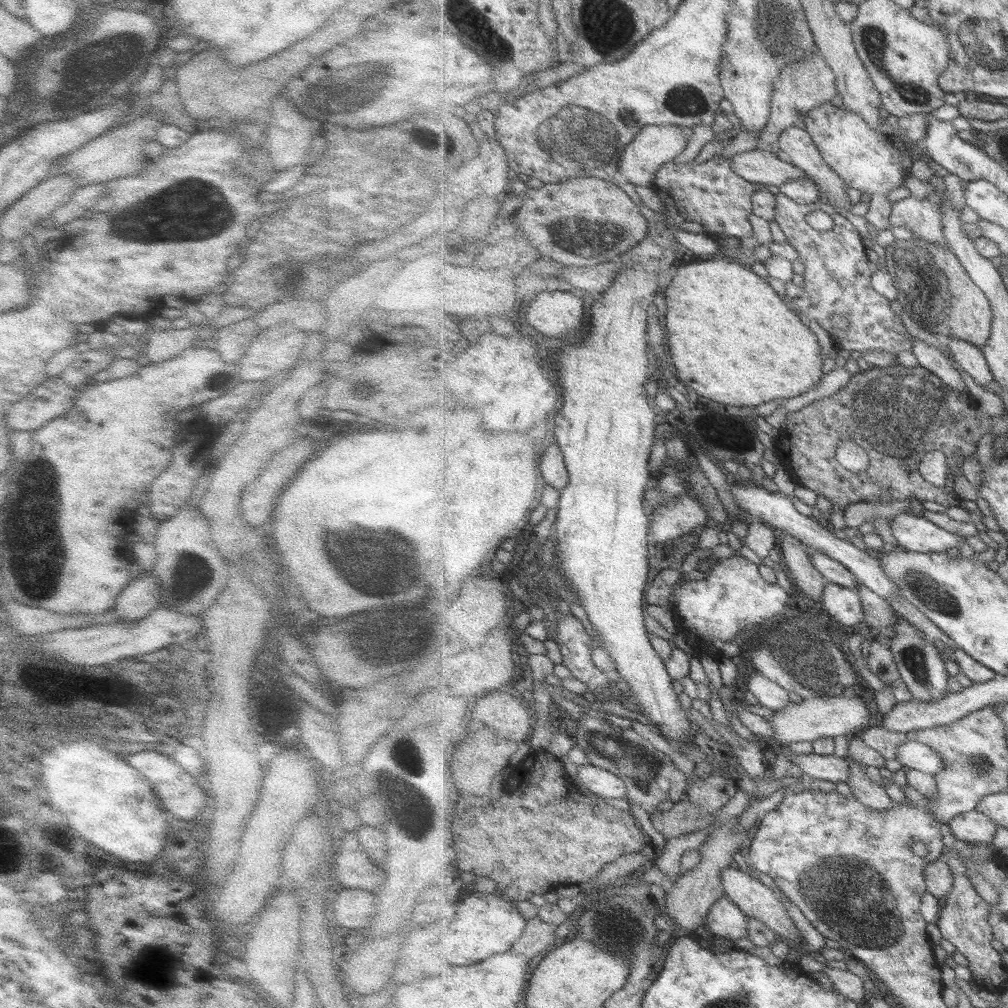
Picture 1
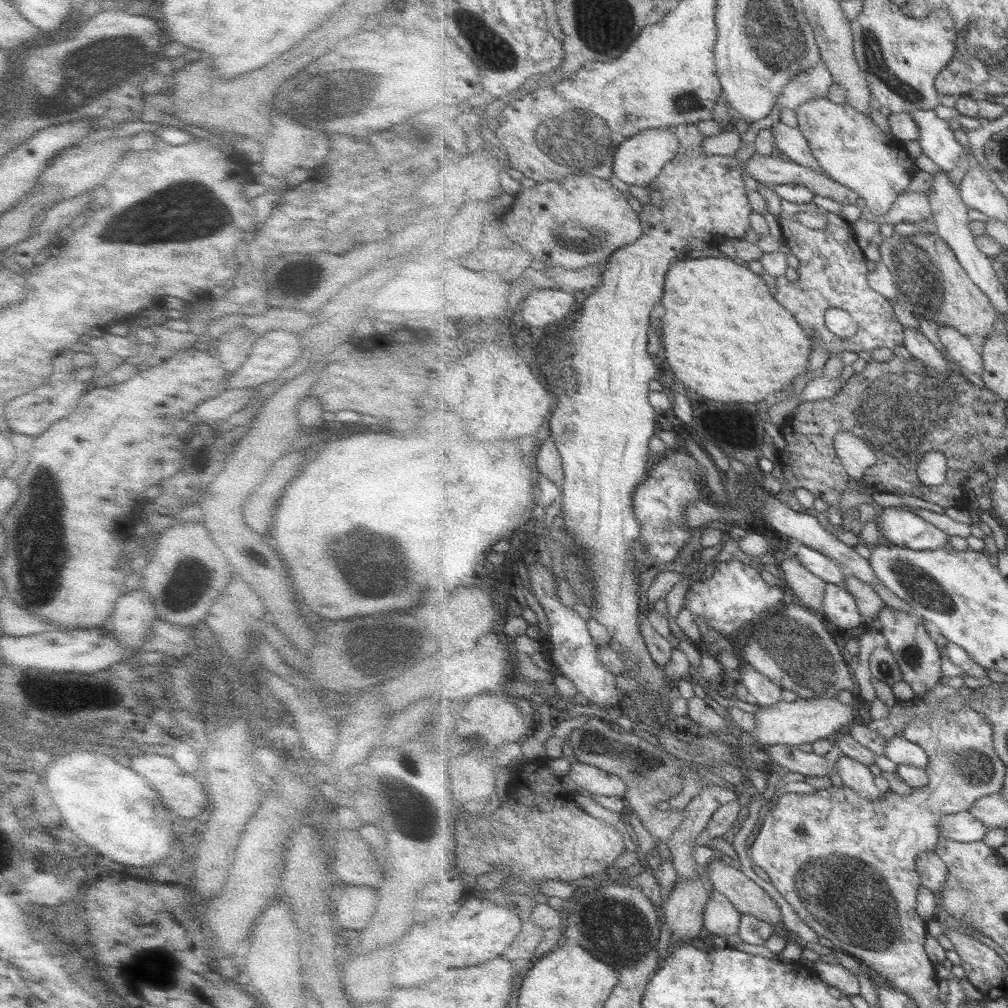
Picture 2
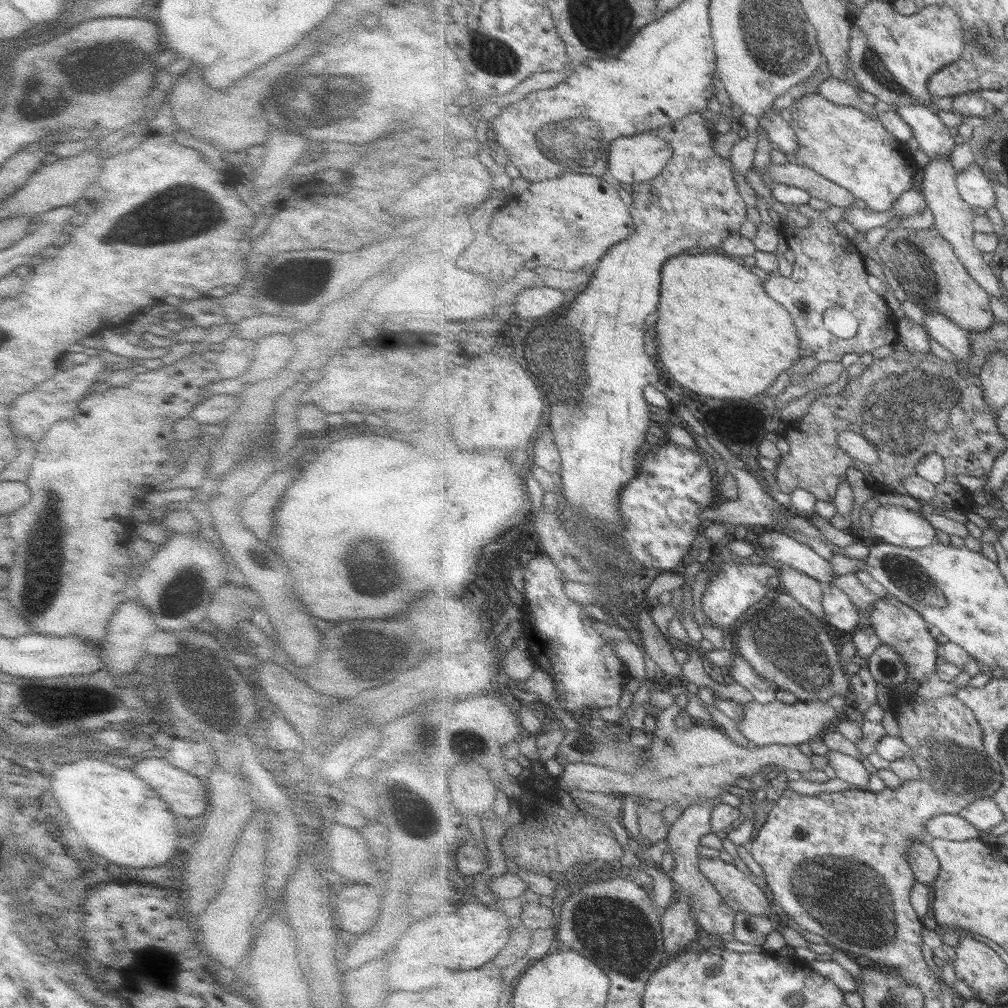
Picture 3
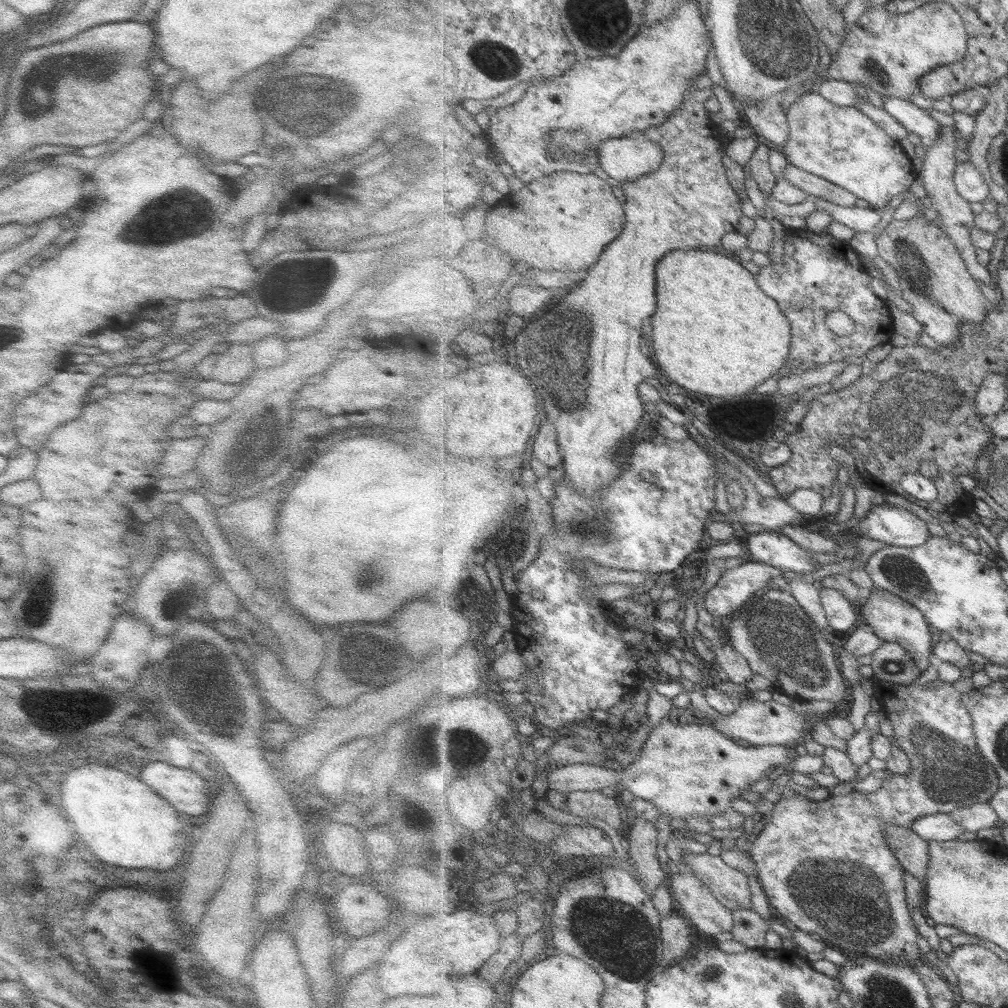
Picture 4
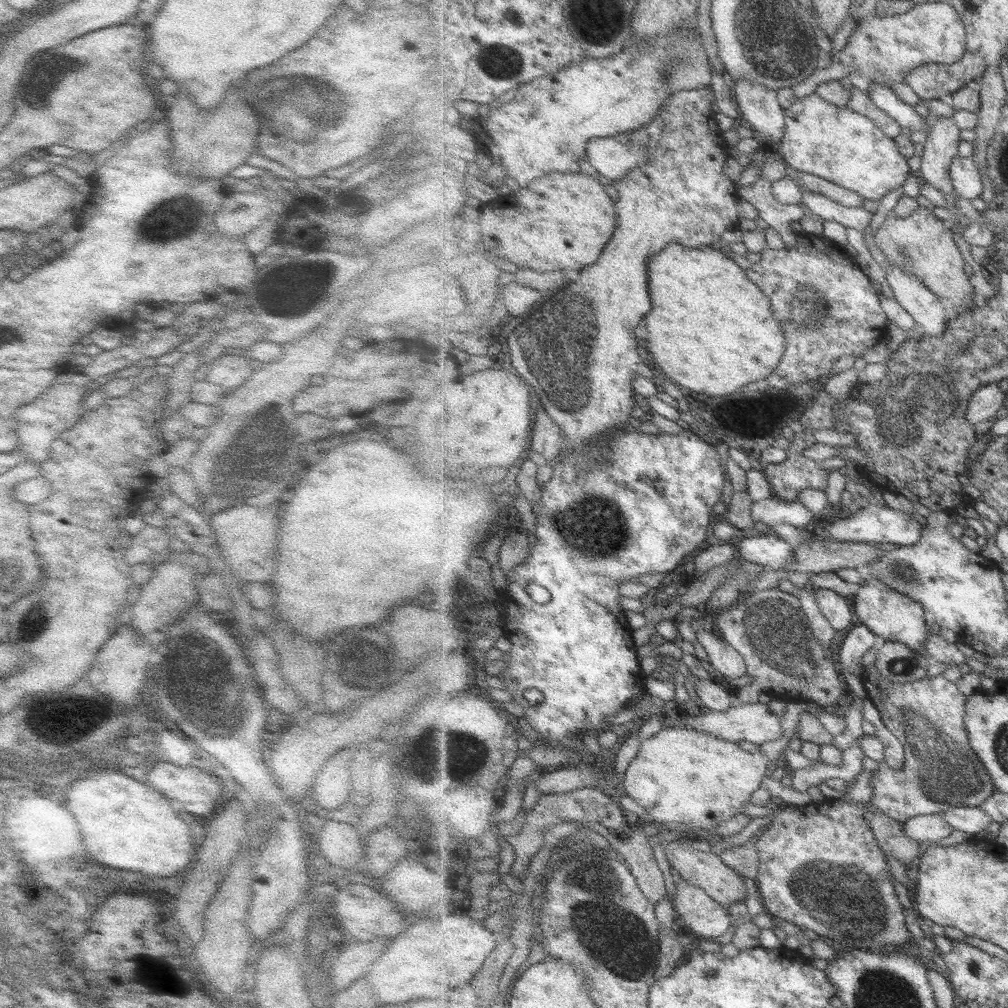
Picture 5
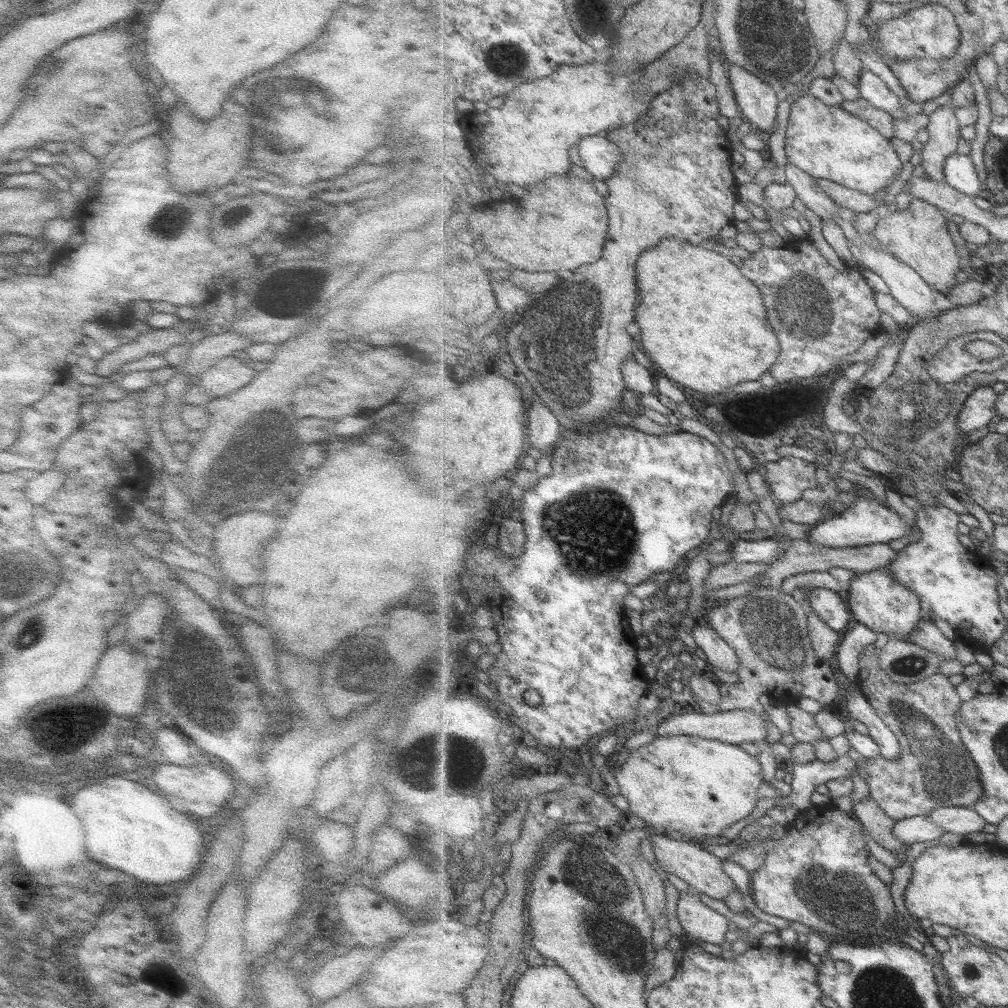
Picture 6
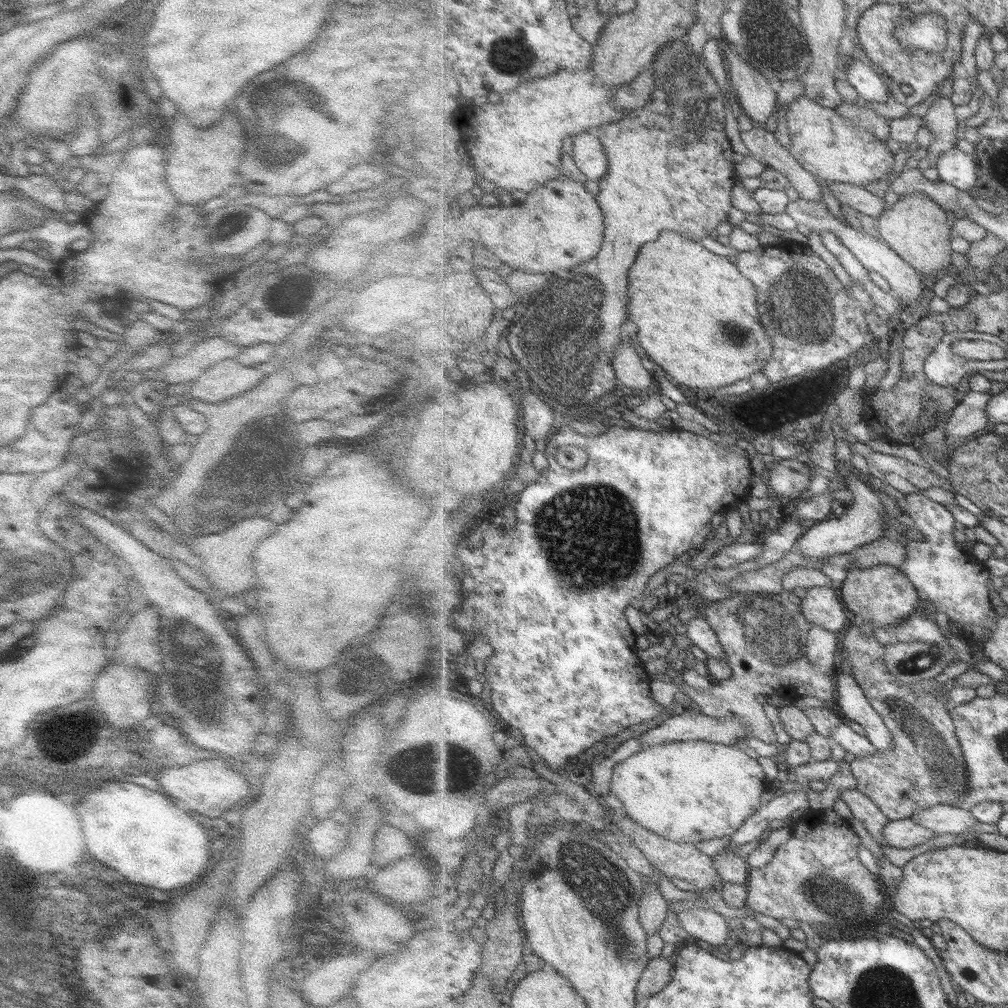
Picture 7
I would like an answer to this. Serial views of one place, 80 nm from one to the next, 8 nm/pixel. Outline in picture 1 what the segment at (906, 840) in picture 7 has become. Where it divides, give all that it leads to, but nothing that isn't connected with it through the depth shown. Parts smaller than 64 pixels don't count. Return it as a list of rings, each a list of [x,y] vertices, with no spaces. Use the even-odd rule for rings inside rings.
[[[977,809],[956,816],[948,822],[951,833],[959,840],[974,844],[987,844],[995,838],[999,823]]]

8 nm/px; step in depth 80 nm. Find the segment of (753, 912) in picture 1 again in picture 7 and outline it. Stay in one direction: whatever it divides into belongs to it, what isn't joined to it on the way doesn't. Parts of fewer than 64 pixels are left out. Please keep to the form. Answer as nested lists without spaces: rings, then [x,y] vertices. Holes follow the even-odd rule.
[[[623,812],[614,813],[612,820],[608,824],[608,827],[614,832],[630,836],[634,840],[634,843],[643,851],[643,854],[650,860],[651,864],[663,872],[669,879],[680,878],[681,880],[685,880],[693,884],[698,891],[710,890],[710,888],[720,886],[720,884],[722,890],[725,881],[722,880],[714,865],[713,856],[702,854],[697,850],[695,844],[679,844],[675,841],[667,840],[631,820]]]

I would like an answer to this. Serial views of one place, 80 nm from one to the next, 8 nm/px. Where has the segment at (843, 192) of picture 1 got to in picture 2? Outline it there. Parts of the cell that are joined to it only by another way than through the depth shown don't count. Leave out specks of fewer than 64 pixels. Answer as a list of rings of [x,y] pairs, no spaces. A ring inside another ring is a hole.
[[[777,122],[771,126],[771,132],[775,136],[776,147],[788,154],[791,161],[828,175],[828,172],[823,170],[817,157],[813,154],[807,137],[804,137],[799,130]]]

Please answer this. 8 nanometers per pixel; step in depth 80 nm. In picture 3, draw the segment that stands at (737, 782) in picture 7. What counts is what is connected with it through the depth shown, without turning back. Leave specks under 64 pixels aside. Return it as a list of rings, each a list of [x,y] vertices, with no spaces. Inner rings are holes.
[[[675,704],[659,712],[656,728],[651,733],[654,740],[650,748],[653,757],[647,762],[647,766],[640,767],[636,774],[626,774],[585,762],[574,762],[565,764],[561,775],[555,778],[555,785],[619,797],[627,794],[649,797],[650,800],[658,800],[665,806],[678,804],[685,810],[690,804],[707,801],[717,808],[722,807],[720,798],[722,794],[729,793],[729,786],[735,785],[737,778],[749,777],[758,771],[769,774],[776,770],[797,770],[800,773],[815,770],[811,756],[806,756],[795,746],[750,745],[743,748],[716,726],[703,727],[695,723],[689,729],[679,729],[675,726],[675,716],[682,713],[684,709]]]

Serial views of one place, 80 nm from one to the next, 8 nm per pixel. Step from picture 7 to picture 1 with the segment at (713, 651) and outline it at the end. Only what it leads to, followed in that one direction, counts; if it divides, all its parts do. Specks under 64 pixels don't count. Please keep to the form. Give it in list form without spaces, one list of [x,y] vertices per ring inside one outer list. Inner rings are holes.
[[[759,672],[752,673],[747,686],[748,690],[758,699],[759,704],[772,711],[783,710],[791,704],[789,691],[776,682],[765,678]]]

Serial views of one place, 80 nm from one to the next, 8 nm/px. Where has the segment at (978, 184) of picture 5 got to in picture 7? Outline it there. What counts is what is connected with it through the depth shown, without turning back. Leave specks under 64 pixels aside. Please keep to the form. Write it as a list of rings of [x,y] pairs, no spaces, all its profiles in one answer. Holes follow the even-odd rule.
[[[956,147],[944,152],[938,160],[937,174],[940,179],[968,193],[978,184],[978,171],[973,154]]]

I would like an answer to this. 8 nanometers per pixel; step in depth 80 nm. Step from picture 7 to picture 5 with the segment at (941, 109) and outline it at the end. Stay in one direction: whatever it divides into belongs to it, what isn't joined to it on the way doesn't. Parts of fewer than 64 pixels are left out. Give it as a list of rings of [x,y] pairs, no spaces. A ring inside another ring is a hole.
[[[939,117],[934,120],[929,128],[929,135],[927,136],[924,145],[924,151],[921,156],[921,168],[920,174],[926,180],[926,184],[930,184],[935,188],[938,188],[948,200],[948,206],[950,206],[950,212],[958,218],[958,221],[952,223],[958,228],[959,233],[963,236],[963,232],[967,226],[971,226],[972,220],[965,214],[962,213],[956,204],[958,204],[958,192],[954,188],[952,178],[950,175],[950,168],[953,164],[953,159],[958,156],[959,152],[959,141],[961,140],[961,129],[957,127],[953,118]]]

